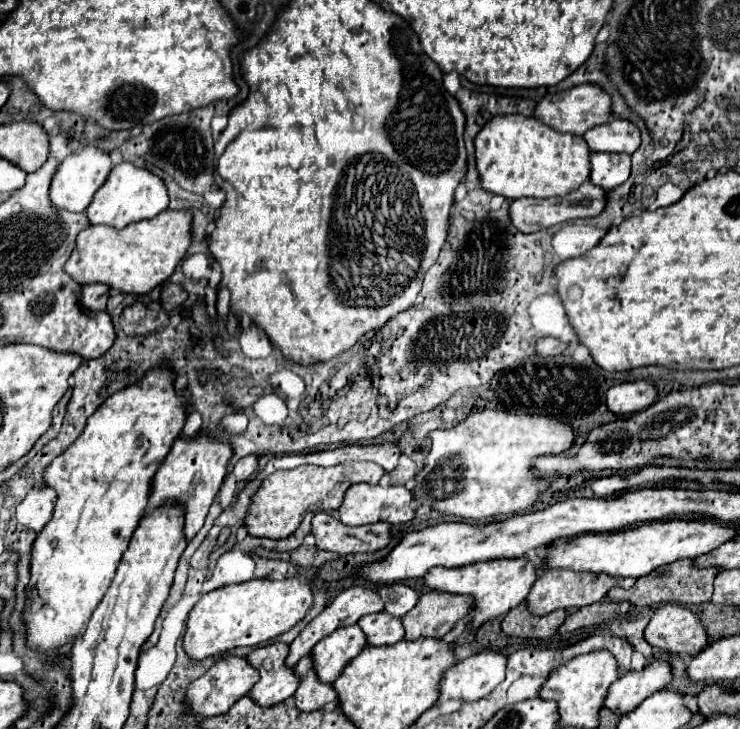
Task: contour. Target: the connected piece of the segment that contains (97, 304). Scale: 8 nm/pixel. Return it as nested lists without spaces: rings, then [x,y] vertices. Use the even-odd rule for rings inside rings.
[[[88,283],[82,289],[82,305],[88,311],[104,311],[110,297],[110,287],[106,283]]]

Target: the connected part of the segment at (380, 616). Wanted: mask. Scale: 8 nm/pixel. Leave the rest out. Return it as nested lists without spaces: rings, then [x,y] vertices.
[[[386,611],[366,615],[358,621],[368,637],[368,645],[394,645],[404,639],[404,625],[400,617],[388,615]]]

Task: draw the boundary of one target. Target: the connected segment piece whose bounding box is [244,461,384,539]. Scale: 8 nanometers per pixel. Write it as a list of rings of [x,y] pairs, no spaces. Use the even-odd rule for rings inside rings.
[[[360,461],[340,463],[336,467],[300,465],[296,469],[274,471],[272,475],[268,475],[268,479],[264,479],[260,489],[252,497],[252,503],[250,503],[246,519],[244,519],[244,527],[246,527],[248,535],[252,535],[252,537],[268,537],[268,539],[290,537],[298,529],[300,521],[304,519],[306,511],[312,505],[320,503],[320,507],[324,511],[338,509],[344,499],[344,493],[350,485],[354,485],[354,483],[376,485],[382,475],[384,475],[384,469],[380,465],[360,463]]]

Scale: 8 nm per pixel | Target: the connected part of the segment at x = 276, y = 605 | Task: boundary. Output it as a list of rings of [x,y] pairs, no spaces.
[[[250,579],[238,585],[218,587],[200,597],[188,615],[184,651],[192,659],[206,659],[232,651],[234,647],[254,647],[290,631],[300,623],[314,603],[310,583],[296,579]]]

